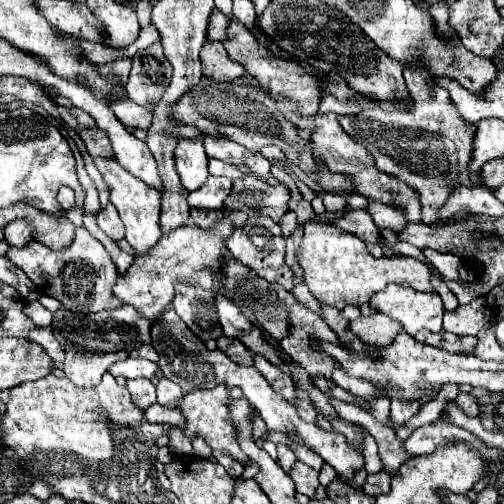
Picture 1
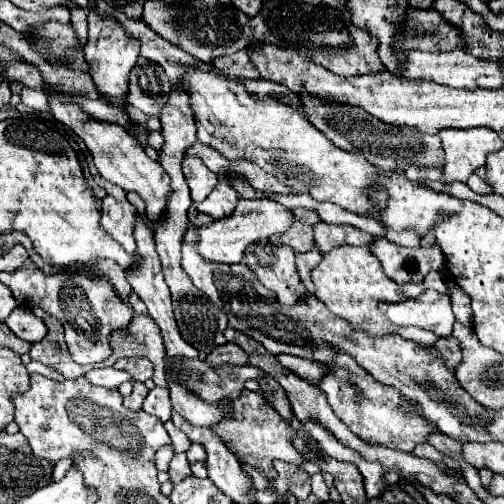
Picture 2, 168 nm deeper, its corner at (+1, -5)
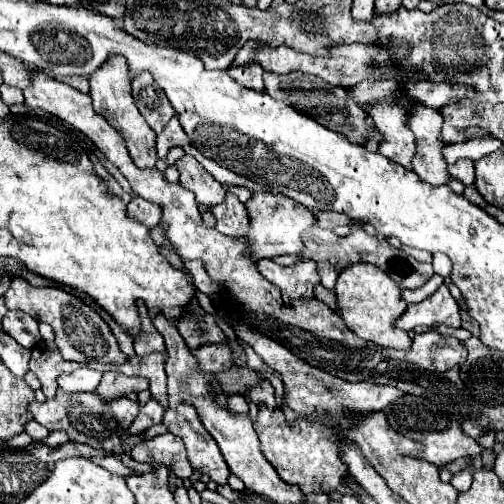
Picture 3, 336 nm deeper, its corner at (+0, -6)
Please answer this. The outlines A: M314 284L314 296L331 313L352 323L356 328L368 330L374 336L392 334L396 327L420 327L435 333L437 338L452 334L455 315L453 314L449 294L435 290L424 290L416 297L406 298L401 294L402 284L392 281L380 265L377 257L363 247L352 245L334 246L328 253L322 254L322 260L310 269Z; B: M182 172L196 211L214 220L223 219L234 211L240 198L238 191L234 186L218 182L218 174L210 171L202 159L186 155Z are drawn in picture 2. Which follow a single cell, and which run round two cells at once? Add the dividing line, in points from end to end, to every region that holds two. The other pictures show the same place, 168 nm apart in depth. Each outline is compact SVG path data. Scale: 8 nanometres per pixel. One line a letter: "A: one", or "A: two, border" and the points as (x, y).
A: two, border (403, 299), (397, 301), (382, 300), (377, 305), (381, 314), (395, 327)
B: two, border (218, 182), (207, 196), (192, 202)

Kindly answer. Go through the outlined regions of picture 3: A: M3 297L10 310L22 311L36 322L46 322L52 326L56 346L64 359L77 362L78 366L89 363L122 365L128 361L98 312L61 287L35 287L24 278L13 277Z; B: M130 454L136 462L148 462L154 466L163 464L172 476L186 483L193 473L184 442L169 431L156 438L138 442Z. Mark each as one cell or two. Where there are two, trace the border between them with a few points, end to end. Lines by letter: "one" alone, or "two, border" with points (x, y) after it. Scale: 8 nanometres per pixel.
A: one
B: one

